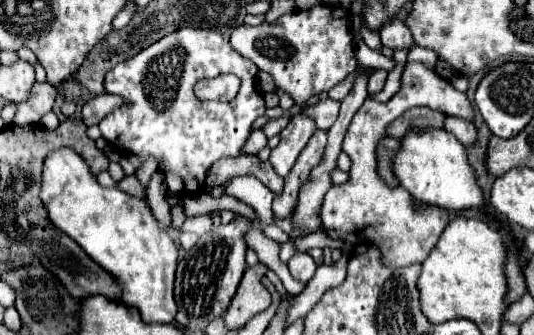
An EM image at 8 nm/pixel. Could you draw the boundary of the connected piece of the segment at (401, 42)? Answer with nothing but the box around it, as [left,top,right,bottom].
[380,18,414,50]

